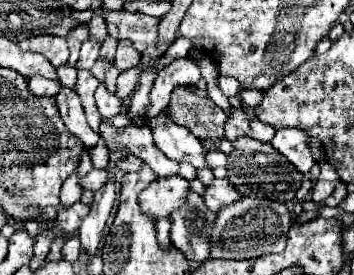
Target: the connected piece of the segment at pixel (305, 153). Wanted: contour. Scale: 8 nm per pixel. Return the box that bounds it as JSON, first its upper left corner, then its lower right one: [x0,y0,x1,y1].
[270,129,316,173]

